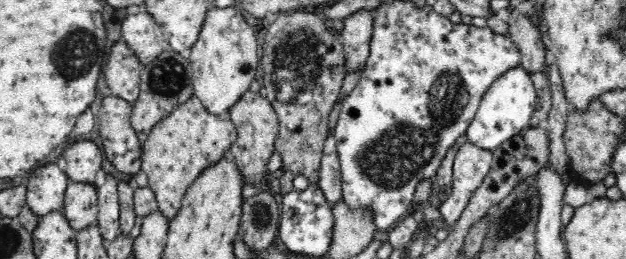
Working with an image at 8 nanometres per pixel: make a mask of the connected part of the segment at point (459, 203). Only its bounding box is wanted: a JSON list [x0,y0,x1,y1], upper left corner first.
[439,141,492,231]

